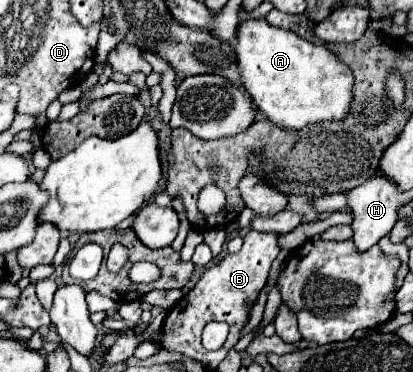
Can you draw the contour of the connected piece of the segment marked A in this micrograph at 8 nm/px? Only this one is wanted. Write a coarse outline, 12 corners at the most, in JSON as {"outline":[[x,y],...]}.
{"outline":[[265,18],[239,22],[241,82],[277,126],[347,116],[353,74]]}

